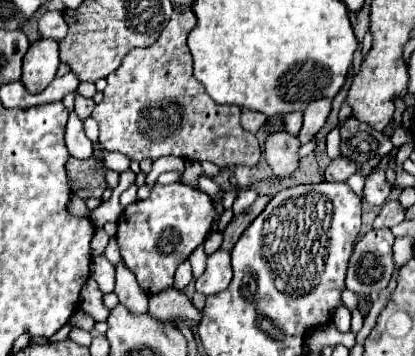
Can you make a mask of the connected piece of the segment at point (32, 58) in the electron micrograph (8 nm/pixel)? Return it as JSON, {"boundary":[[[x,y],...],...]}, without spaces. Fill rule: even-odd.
{"boundary":[[[39,40],[31,44],[23,58],[21,82],[31,94],[43,92],[55,78],[59,66],[59,46],[53,40]]]}

